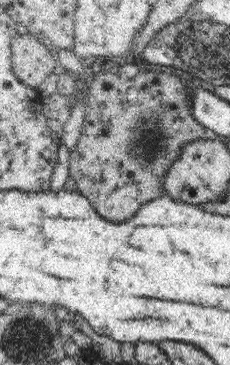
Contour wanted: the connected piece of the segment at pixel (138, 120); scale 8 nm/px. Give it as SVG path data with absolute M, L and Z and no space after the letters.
M138 60L139 73L132 79L126 79L120 76L113 68L100 68L96 69L94 73L94 79L88 88L84 88L85 96L85 116L83 120L82 135L78 141L77 147L70 154L70 175L76 182L76 191L82 194L84 198L92 204L94 210L99 216L102 216L106 221L112 221L112 223L122 223L122 221L128 221L136 215L136 211L142 206L146 205L153 199L166 195L163 187L162 179L166 175L166 171L177 155L180 155L180 149L182 146L190 141L200 139L204 137L205 128L192 117L190 114L190 94L188 94L188 85L190 82L182 82L178 77L169 75L165 69L157 65L145 63L143 60Z

